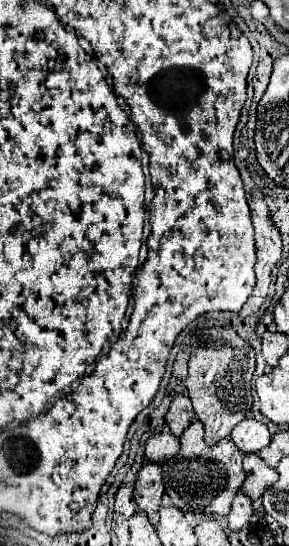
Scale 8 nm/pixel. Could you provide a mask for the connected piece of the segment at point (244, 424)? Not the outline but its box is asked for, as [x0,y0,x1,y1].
[231,419,271,453]

